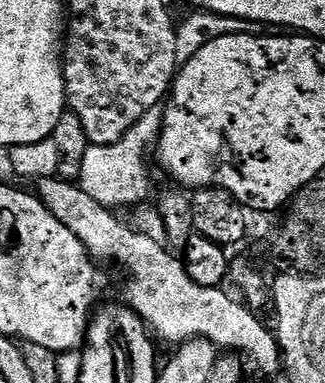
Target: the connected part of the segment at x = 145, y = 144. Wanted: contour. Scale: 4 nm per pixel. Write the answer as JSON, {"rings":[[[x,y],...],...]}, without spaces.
{"rings":[[[155,106],[150,108],[150,112],[146,112],[146,116],[142,116],[142,120],[138,120],[138,124],[134,124],[134,128],[130,128],[130,132],[126,132],[126,136],[122,136],[122,140],[109,146],[89,145],[86,156],[82,160],[82,172],[78,179],[78,185],[84,189],[86,196],[94,196],[98,204],[109,208],[136,206],[139,202],[146,201],[148,198],[148,154],[150,158],[150,151],[155,147],[163,126],[164,111],[160,106]]]}

